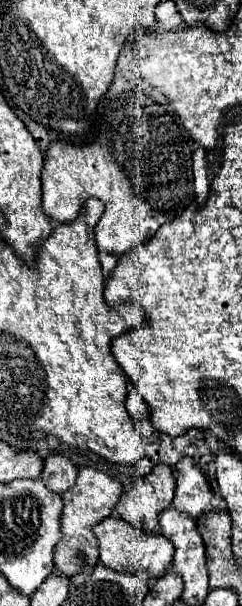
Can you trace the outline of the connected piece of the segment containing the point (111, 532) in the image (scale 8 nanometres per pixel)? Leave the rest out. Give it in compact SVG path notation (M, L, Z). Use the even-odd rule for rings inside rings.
M106 517L106 521L100 521L94 527L94 535L98 537L100 543L100 561L114 571L122 571L122 573L144 571L150 577L150 581L156 581L158 577L170 571L174 547L160 533L144 533L140 529L136 531L134 525L126 523L120 517Z

